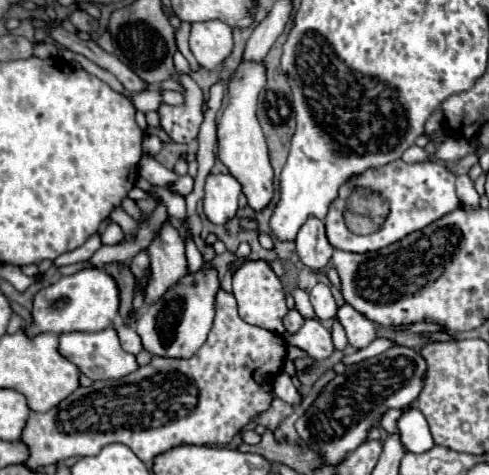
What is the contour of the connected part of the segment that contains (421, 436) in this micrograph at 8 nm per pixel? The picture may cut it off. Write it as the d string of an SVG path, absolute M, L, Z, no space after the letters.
M413 407L413 411L405 411L405 415L401 415L397 427L399 427L401 443L403 443L405 451L425 453L435 447L435 441L429 433L429 425L425 423L425 417L421 415L421 411L417 407Z

